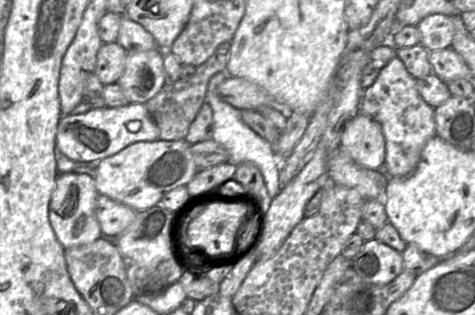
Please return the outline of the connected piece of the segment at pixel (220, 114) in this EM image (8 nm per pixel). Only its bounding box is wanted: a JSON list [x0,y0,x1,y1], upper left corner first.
[205,70,286,198]

